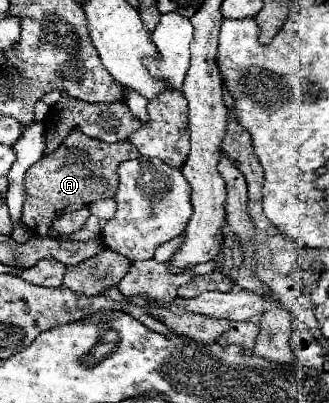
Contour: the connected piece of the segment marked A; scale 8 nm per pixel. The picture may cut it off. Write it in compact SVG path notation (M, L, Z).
M74 131L52 155L44 155L26 171L22 223L34 235L44 235L58 215L82 209L98 199L114 197L118 189L118 165L138 157L140 153L130 141L104 143L86 137L82 131Z

